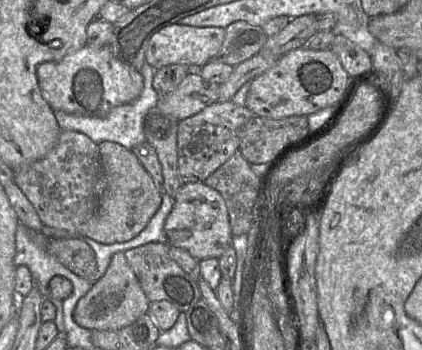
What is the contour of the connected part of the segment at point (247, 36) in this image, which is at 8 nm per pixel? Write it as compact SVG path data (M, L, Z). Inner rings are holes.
M245 21L231 23L225 28L221 48L210 61L235 67L256 55L267 38L260 26L253 26Z

